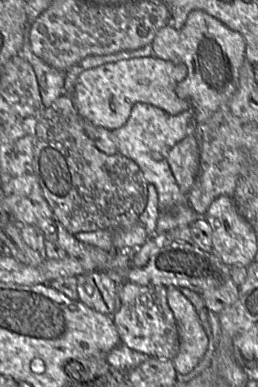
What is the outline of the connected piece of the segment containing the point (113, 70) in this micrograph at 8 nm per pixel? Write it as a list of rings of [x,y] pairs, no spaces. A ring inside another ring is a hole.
[[[154,55],[119,60],[82,71],[68,96],[83,119],[114,130],[128,121],[132,107],[137,103],[148,103],[173,115],[190,110],[190,103],[175,92],[177,83],[186,77],[187,72],[184,64],[175,64]]]

